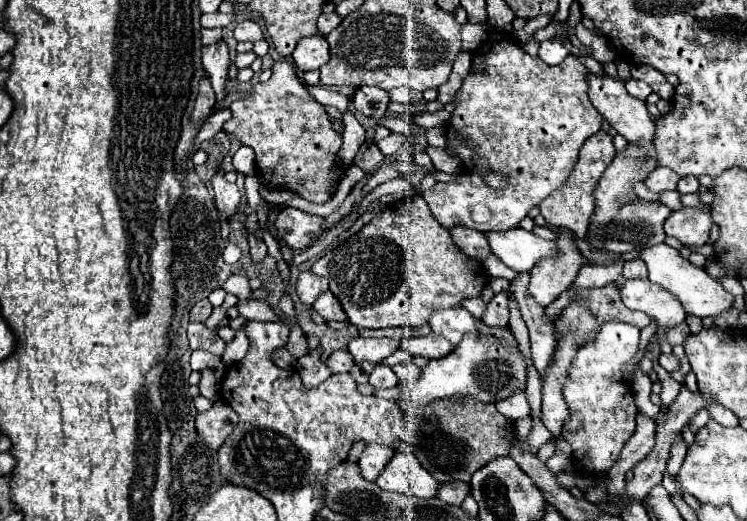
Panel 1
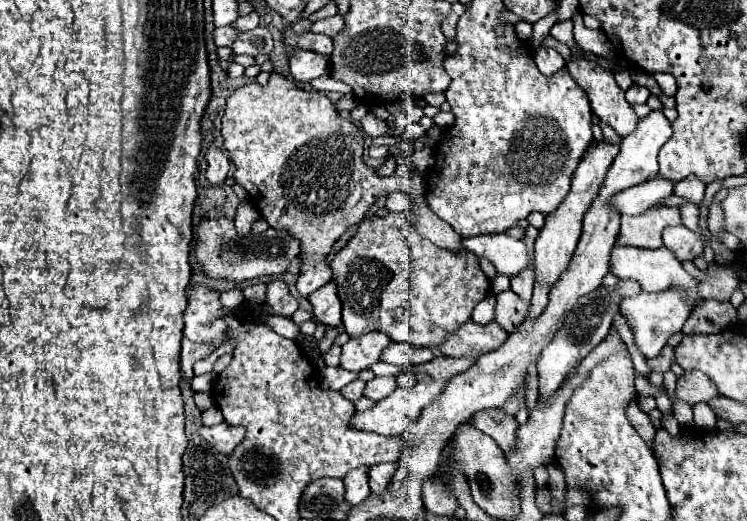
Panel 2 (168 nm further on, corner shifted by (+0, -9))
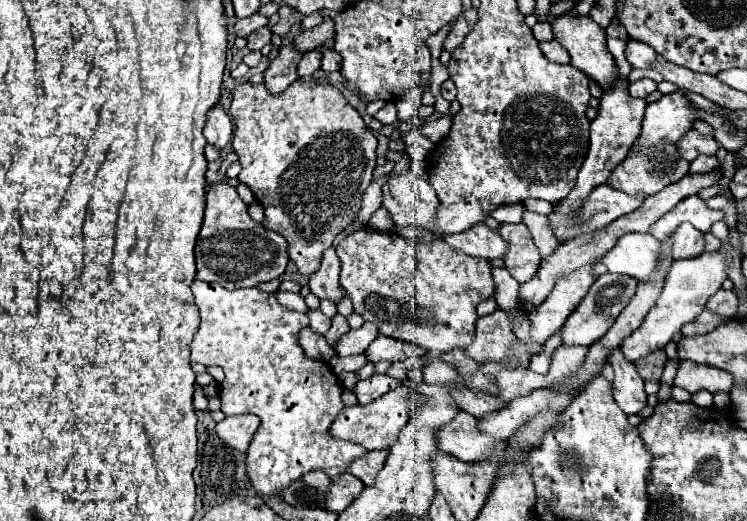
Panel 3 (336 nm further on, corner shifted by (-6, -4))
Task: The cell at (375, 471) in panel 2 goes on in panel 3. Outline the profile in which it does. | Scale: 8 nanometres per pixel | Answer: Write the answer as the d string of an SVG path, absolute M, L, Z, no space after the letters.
M370 451L364 457L360 457L358 461L352 461L348 471L352 475L356 475L364 485L372 485L376 475L384 467L384 461L388 459L388 453L390 451Z

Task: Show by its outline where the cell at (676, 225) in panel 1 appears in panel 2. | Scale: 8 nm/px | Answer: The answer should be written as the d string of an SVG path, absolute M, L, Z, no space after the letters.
M668 226L664 230L664 246L680 260L694 260L702 254L704 242L698 234L688 230L686 226Z

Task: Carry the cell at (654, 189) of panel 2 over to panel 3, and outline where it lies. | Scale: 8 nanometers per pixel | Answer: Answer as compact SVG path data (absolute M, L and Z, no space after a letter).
M600 185L594 193L584 199L584 209L576 213L576 217L568 217L568 221L552 221L552 229L556 237L576 237L584 233L592 233L614 219L632 213L642 205L642 195L628 195L612 185Z

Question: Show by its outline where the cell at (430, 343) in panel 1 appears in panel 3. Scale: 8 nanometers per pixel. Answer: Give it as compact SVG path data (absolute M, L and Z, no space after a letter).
M386 335L376 337L376 341L372 341L372 345L368 347L368 361L376 363L376 361L404 361L408 357L424 357L428 351L420 349L418 345L412 345L408 341L398 341Z

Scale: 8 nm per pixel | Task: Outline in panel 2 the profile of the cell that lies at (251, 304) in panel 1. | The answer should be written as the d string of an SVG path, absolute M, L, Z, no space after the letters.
M264 316L264 318L260 318L260 322L268 324L276 334L280 334L284 338L296 340L296 336L298 336L298 326L290 318L284 318L284 316Z

